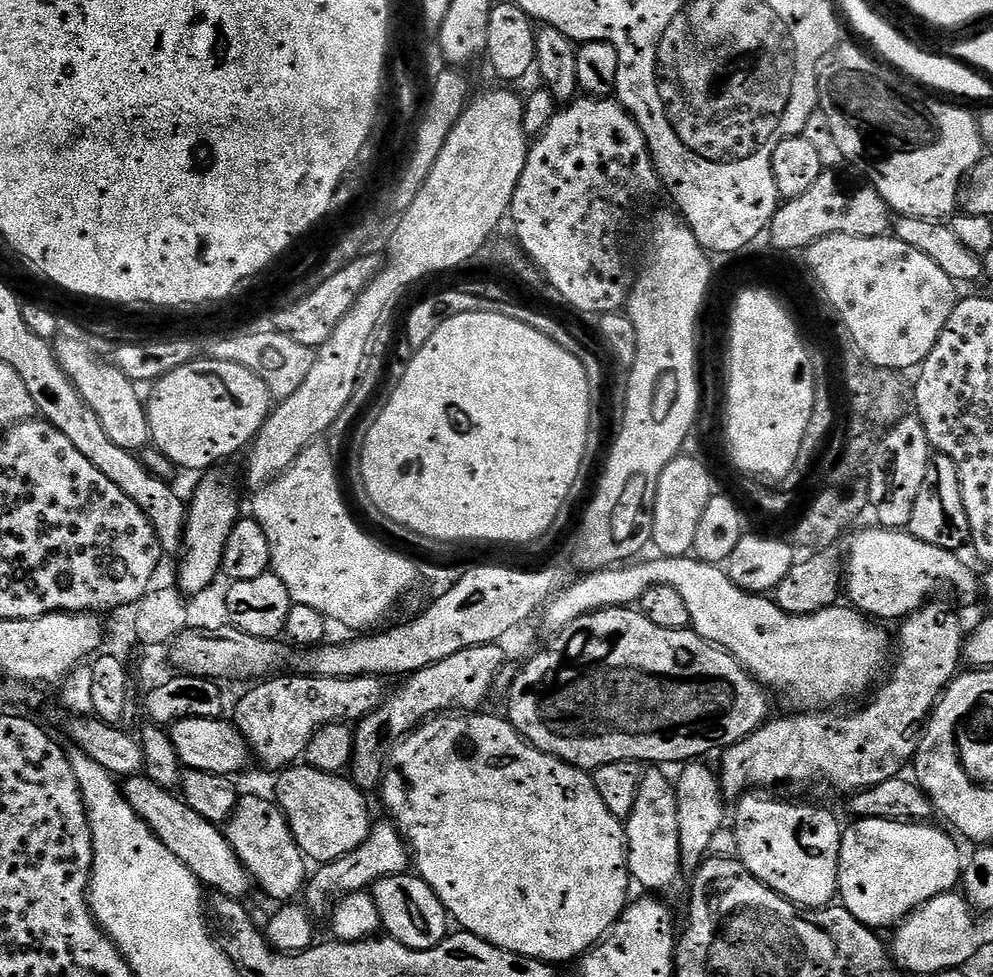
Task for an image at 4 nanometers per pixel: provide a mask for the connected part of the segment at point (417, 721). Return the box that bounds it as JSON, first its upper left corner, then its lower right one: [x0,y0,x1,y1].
[350,643,506,790]

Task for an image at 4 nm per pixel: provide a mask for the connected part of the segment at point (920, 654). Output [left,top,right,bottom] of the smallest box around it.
[718,598,966,798]

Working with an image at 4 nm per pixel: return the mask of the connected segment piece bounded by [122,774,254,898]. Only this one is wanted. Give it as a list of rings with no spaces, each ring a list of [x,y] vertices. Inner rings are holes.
[[[143,774],[127,777],[123,781],[122,791],[124,797],[130,802],[130,806],[134,806],[137,814],[148,823],[152,833],[162,842],[162,846],[166,846],[166,850],[170,850],[170,854],[174,854],[174,858],[178,858],[178,862],[186,865],[198,877],[205,889],[215,890],[221,896],[237,898],[244,898],[248,891],[253,891],[252,875],[245,870],[238,854],[230,846],[227,835],[217,825],[202,818],[202,814],[194,814],[194,810],[190,810],[190,806],[175,791],[158,786],[158,782],[154,782]]]

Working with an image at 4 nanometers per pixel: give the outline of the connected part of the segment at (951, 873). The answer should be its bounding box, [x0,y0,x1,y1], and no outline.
[838,818,962,930]

